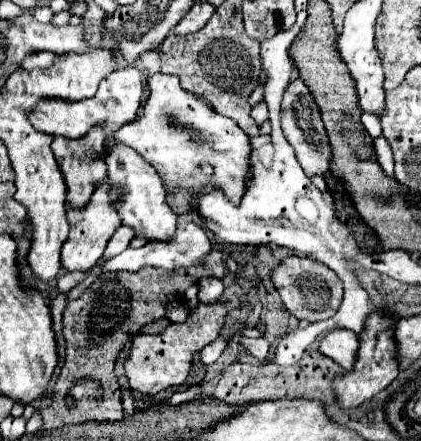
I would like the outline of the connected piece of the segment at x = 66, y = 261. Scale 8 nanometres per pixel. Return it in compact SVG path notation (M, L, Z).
M105 178L93 192L93 196L89 198L87 206L83 208L75 208L67 212L67 220L69 220L69 238L61 248L61 266L69 272L75 270L91 270L97 260L103 256L103 250L107 246L107 242L111 240L111 236L115 234L115 230L121 226L119 222L119 212L115 210L115 206L111 206L111 202L115 202L115 198L111 198L111 190L115 190L115 186L111 186L111 180Z

